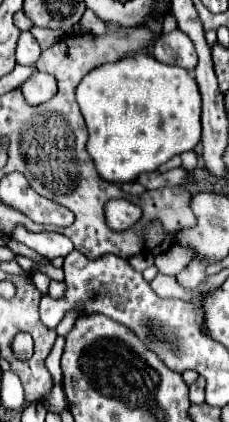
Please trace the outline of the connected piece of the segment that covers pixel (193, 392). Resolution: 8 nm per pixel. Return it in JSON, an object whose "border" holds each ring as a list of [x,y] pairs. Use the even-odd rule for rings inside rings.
{"border":[[[199,377],[191,387],[189,387],[189,397],[191,403],[203,403],[205,401],[205,377]]]}

